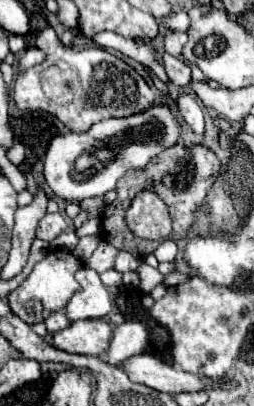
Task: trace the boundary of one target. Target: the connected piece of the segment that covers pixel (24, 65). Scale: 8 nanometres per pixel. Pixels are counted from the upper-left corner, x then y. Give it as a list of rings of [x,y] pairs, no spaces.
[[[29,47],[19,62],[19,71],[33,67],[45,59],[46,55],[43,51],[36,47]]]

